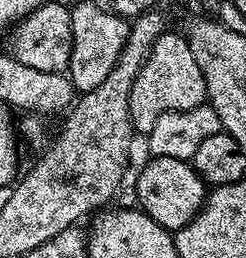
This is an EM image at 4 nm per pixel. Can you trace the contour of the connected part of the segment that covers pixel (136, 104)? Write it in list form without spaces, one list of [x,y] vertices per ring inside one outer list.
[[[182,32],[162,33],[157,43],[153,43],[153,51],[149,59],[145,59],[133,83],[133,91],[129,95],[132,130],[136,134],[146,135],[153,131],[153,126],[157,124],[157,119],[161,119],[161,115],[169,111],[189,111],[206,101],[205,75],[201,67],[197,67],[197,59],[193,59],[193,51],[189,47],[186,36]]]

